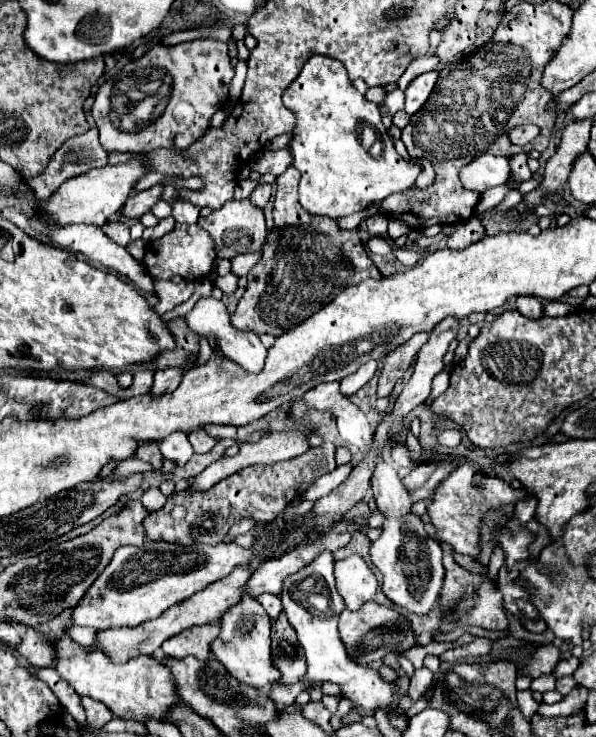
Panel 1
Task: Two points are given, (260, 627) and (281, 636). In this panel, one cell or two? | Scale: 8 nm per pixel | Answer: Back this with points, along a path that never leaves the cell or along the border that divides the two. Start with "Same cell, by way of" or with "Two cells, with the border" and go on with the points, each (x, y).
Two cells, with the border (273, 621), (271, 627), (271, 647), (273, 652), (274, 664), (282, 673), (279, 685)

